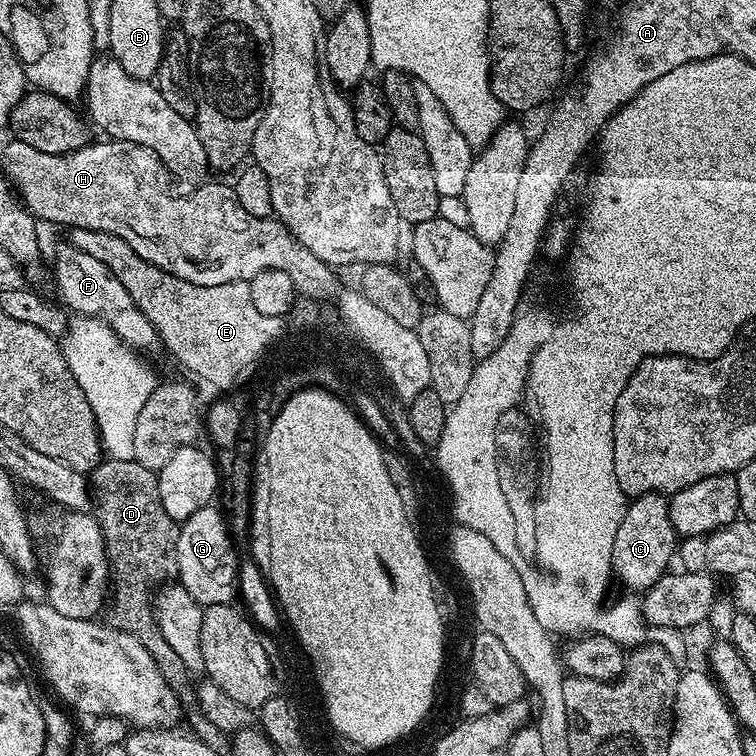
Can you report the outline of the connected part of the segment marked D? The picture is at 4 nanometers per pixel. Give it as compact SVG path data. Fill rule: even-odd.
M106 458L92 470L90 484L93 488L94 514L103 532L112 573L109 623L138 638L152 654L171 688L184 694L192 684L189 670L156 627L153 608L157 588L179 575L180 524L166 513L162 505L159 475L137 460Z

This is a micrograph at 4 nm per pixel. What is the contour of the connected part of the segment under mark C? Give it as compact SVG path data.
M651 492L635 497L622 518L622 526L618 526L618 534L614 534L612 571L615 579L620 579L633 593L643 593L666 575L670 568L668 563L674 560L677 552L678 537L670 522L668 496Z

